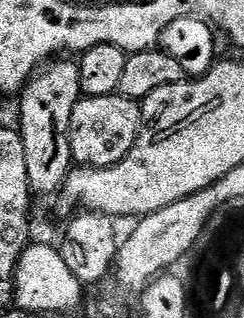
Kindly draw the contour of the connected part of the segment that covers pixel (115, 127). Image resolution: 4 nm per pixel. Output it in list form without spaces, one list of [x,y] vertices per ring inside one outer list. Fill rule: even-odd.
[[[121,93],[108,94],[107,96],[82,97],[75,104],[71,112],[71,132],[69,143],[71,144],[71,156],[77,166],[90,166],[91,168],[107,168],[111,164],[119,164],[127,152],[135,144],[135,140],[141,131],[141,102],[132,98],[125,98]]]

